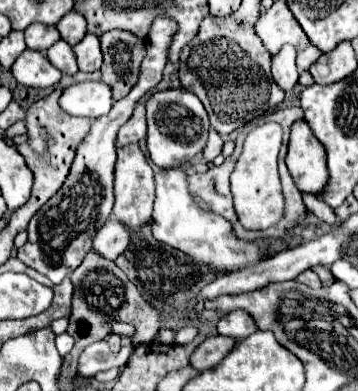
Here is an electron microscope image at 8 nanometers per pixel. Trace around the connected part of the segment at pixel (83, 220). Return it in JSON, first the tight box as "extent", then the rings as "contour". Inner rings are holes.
{"extent":[17,16,177,284],"contour":[[[159,16],[153,20],[149,36],[147,36],[147,56],[141,62],[139,80],[133,86],[133,90],[119,102],[113,104],[111,112],[97,118],[87,134],[87,138],[79,144],[77,156],[73,160],[71,172],[63,186],[53,194],[41,210],[31,218],[27,226],[27,242],[17,250],[17,258],[27,264],[29,268],[37,268],[37,272],[51,278],[51,282],[59,284],[63,278],[67,278],[85,258],[85,254],[93,246],[95,232],[105,224],[105,220],[111,216],[113,208],[113,168],[117,160],[117,132],[119,128],[131,118],[133,108],[137,100],[149,92],[161,82],[163,68],[167,64],[167,52],[173,42],[173,36],[177,34],[177,24],[171,18]]]}

